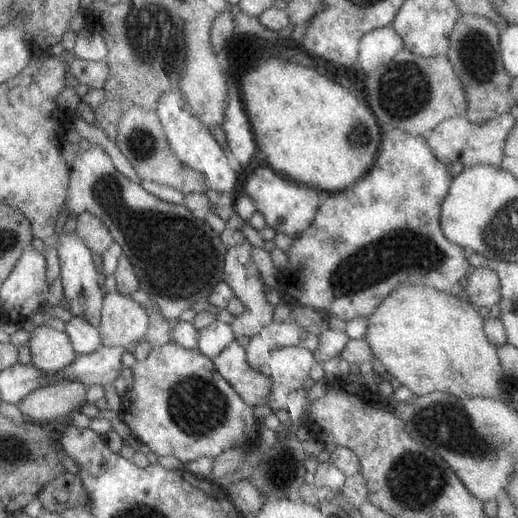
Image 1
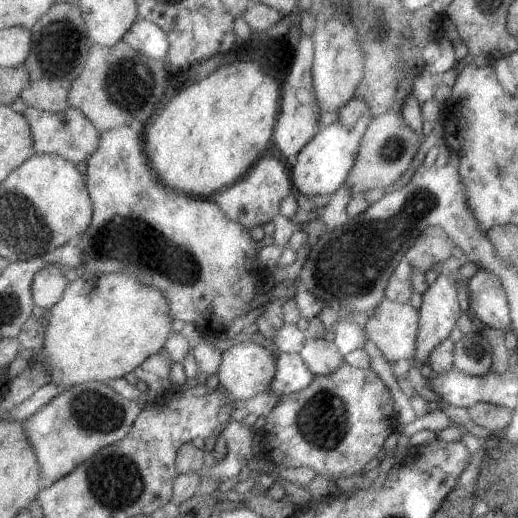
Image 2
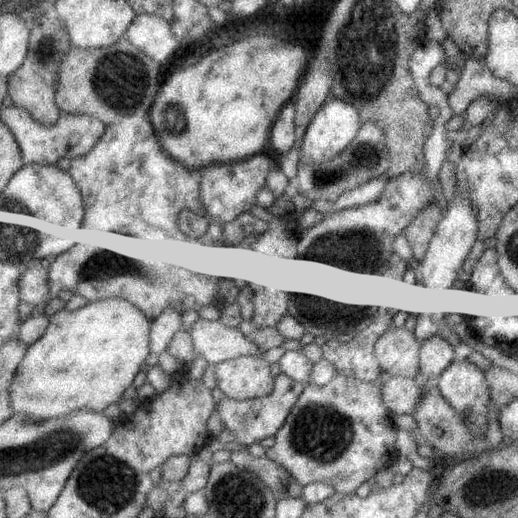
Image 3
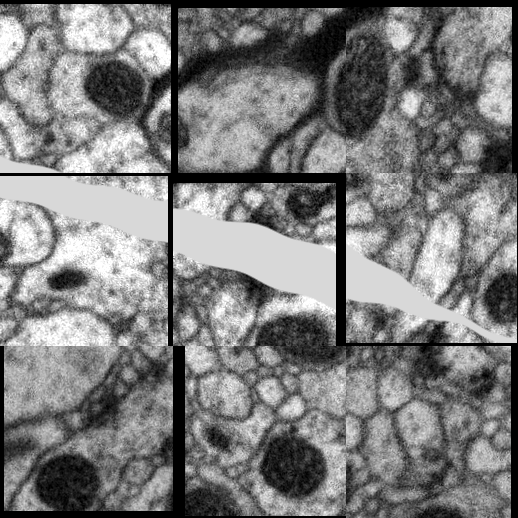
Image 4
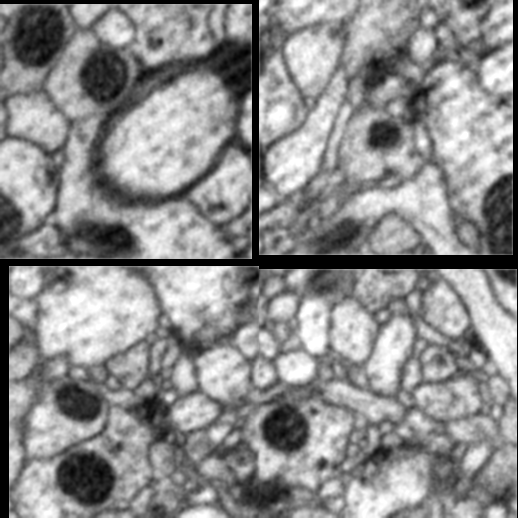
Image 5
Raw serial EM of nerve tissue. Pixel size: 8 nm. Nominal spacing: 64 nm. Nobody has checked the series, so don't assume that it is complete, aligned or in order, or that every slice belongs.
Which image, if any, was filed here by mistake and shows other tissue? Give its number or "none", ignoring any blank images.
none

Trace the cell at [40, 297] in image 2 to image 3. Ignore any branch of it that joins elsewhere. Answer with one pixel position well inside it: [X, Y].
[32, 284]

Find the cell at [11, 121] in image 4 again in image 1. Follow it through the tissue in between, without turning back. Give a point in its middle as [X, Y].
[457, 140]

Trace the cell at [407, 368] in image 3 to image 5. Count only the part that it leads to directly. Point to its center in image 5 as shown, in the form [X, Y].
[353, 331]

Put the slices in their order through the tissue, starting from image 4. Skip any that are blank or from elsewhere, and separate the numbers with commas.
4, 3, 1, 2, 5

